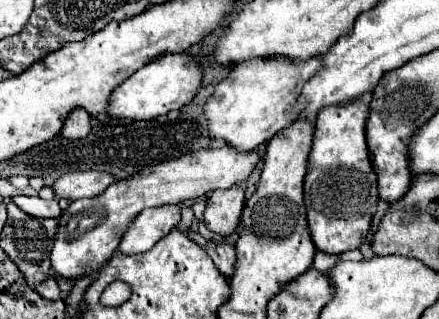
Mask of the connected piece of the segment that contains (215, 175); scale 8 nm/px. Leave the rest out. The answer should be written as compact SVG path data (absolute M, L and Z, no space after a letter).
M232 146L206 148L192 154L184 154L168 162L148 166L144 172L132 178L108 186L96 198L82 198L70 202L68 210L64 210L62 216L58 218L58 234L50 254L54 274L66 280L76 280L80 276L98 272L104 266L104 262L112 258L128 222L140 210L150 206L180 204L184 200L206 196L216 188L230 188L232 184L246 180L254 170L256 162L258 162L256 152L236 152Z

